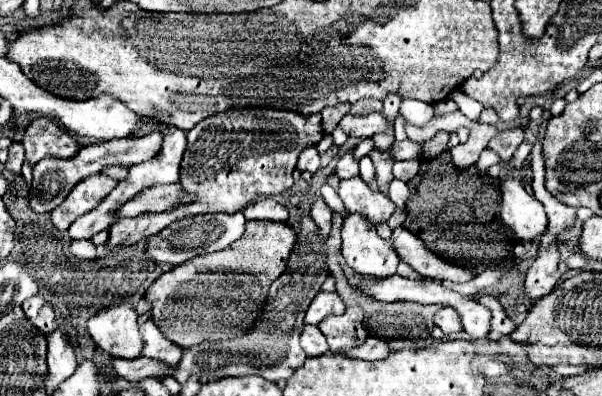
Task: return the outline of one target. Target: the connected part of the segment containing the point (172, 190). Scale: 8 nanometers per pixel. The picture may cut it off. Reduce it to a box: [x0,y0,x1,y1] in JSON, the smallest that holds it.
[114,184,194,218]

